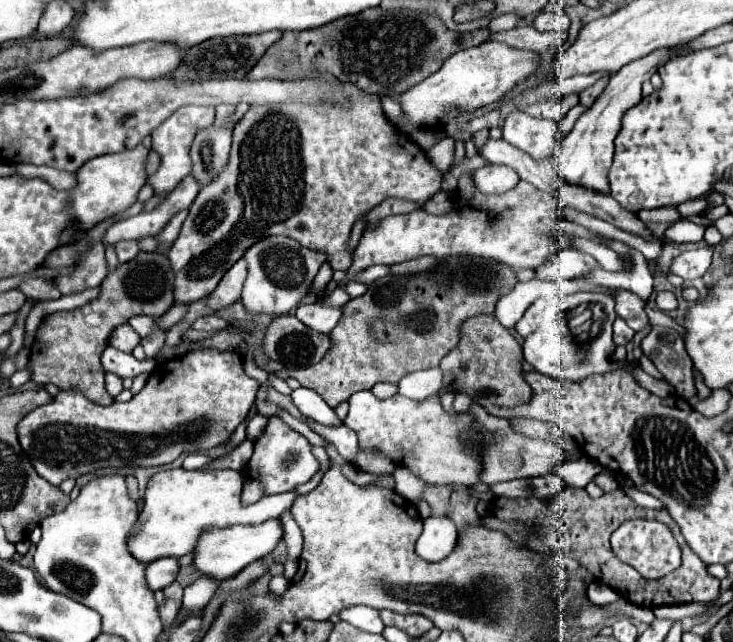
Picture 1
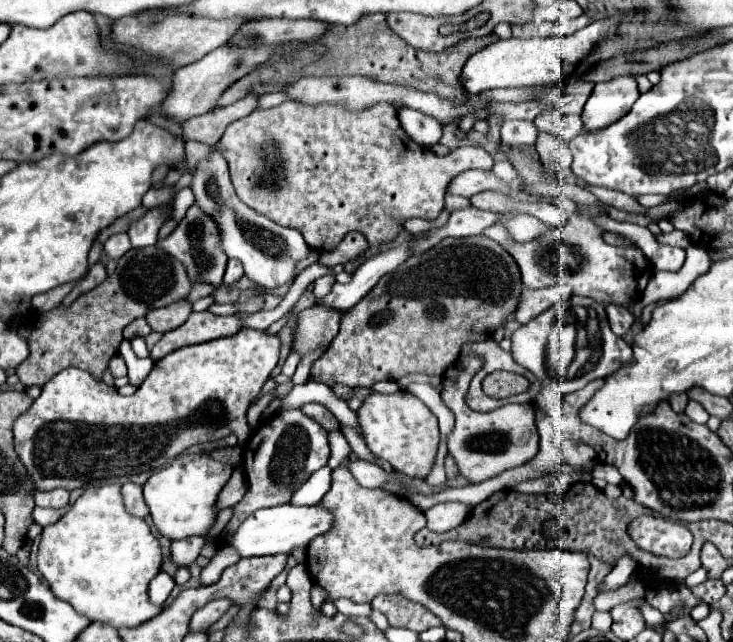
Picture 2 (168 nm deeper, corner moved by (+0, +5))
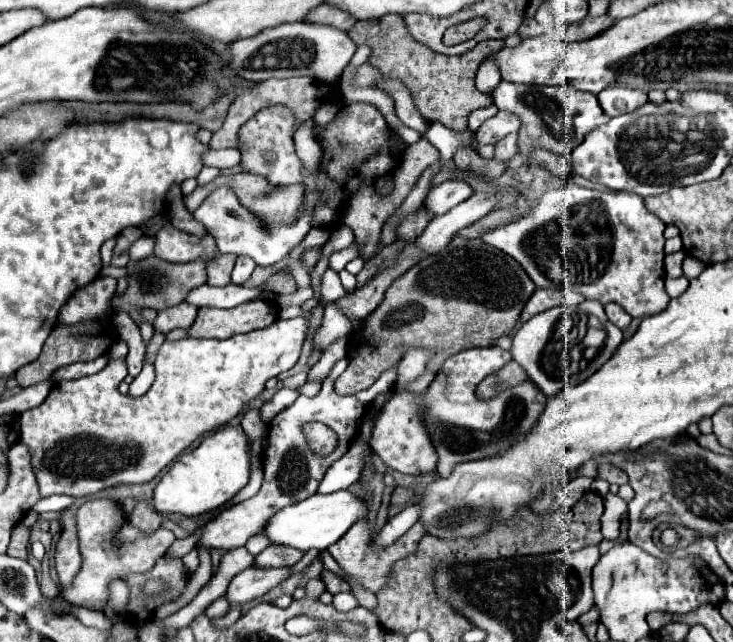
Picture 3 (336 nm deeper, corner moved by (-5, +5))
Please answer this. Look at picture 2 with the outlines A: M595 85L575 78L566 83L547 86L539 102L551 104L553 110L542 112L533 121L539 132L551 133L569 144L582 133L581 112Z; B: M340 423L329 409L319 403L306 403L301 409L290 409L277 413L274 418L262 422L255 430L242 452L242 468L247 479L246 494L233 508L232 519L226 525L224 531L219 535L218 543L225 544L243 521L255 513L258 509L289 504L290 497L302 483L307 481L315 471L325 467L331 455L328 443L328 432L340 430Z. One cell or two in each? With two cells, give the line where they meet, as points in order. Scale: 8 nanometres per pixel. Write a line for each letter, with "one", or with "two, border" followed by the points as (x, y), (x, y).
A: one
B: two, border (299, 409), (313, 418), (327, 432)

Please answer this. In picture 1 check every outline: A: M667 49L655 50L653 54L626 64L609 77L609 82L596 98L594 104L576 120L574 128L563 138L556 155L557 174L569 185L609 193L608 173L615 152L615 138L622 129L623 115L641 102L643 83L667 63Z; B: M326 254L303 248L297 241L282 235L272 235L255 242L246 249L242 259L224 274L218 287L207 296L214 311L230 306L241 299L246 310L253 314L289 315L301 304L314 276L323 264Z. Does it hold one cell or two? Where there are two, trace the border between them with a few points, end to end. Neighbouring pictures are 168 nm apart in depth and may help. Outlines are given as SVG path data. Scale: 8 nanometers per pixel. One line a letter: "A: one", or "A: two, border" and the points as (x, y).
A: one
B: two, border (242, 259), (245, 262), (247, 274), (240, 292), (241, 298)

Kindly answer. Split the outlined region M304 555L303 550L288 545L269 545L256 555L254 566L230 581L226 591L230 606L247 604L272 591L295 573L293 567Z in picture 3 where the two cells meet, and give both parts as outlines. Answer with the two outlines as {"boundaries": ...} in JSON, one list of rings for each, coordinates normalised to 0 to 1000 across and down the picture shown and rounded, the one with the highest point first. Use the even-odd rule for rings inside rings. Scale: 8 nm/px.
{"boundaries":[[[[367,849],[353,864],[349,864],[347,882],[355,885],[382,885],[386,882],[404,882],[416,864],[409,855],[393,849]]],[[[342,882],[318,899],[308,921],[308,933],[315,945],[337,941],[371,921],[400,893],[402,891],[398,882],[382,885]]]]}

